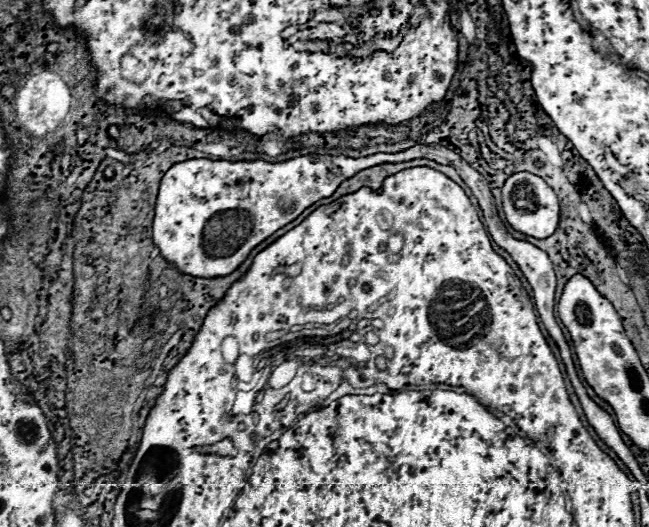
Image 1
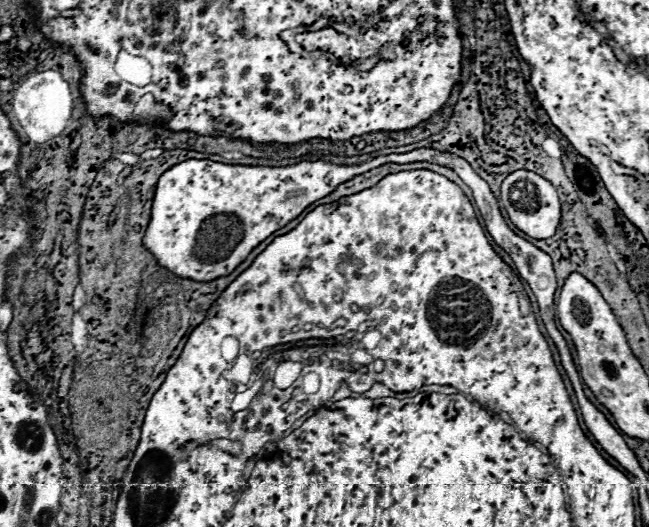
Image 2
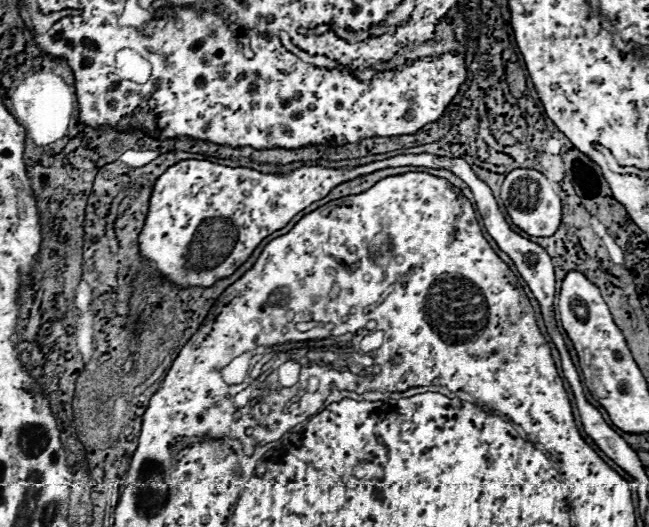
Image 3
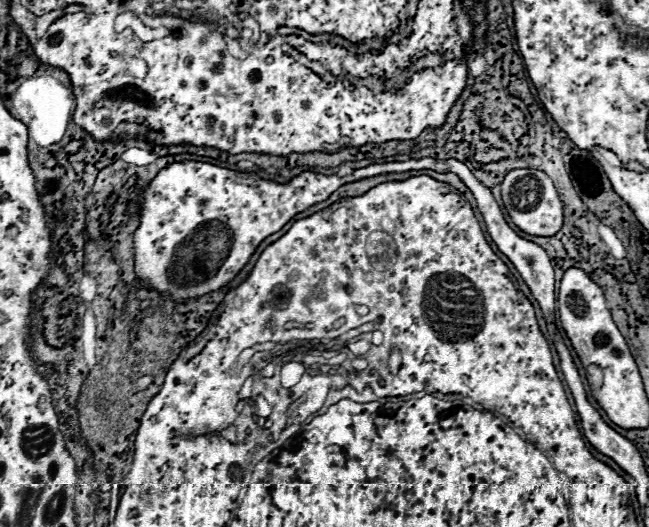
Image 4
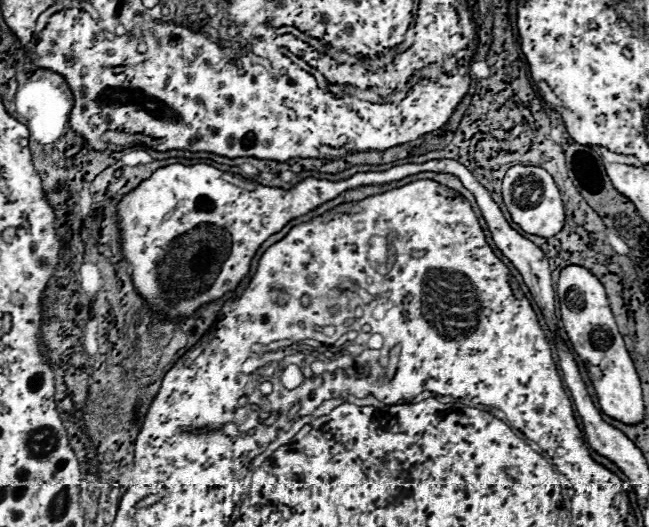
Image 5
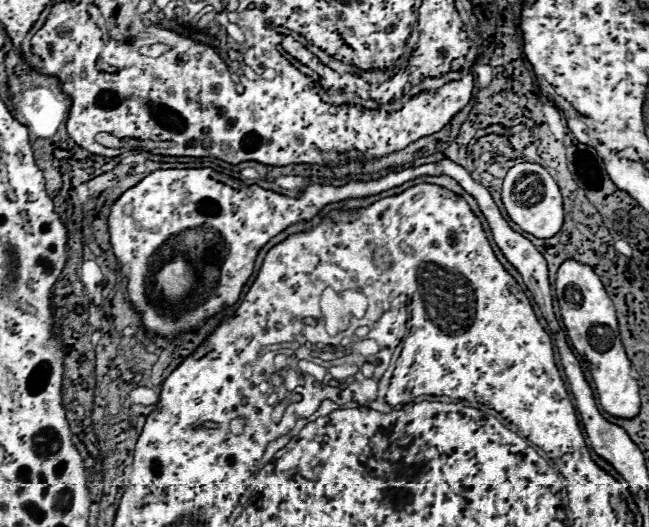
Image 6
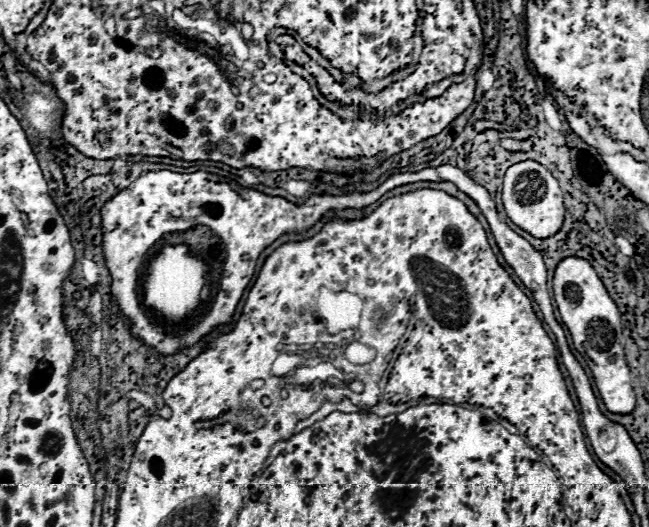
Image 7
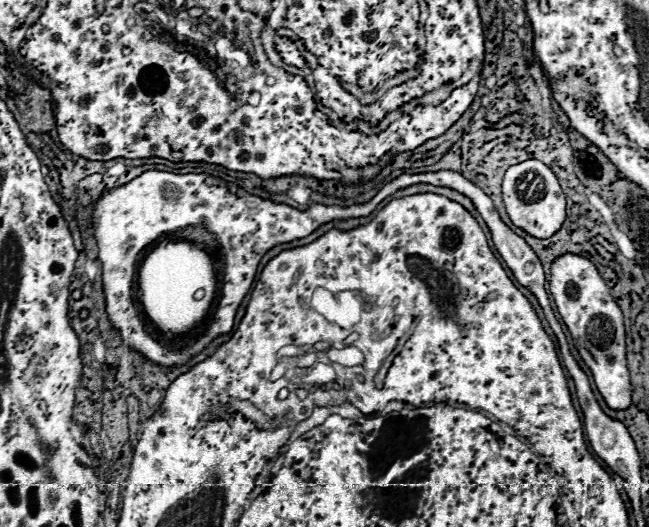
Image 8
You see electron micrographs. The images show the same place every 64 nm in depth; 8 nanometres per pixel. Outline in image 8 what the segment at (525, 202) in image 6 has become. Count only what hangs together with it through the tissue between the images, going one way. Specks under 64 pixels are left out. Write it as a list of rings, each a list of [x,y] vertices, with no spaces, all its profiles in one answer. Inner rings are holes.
[[[524,160],[506,170],[502,184],[502,200],[506,204],[506,212],[510,220],[518,228],[526,230],[530,236],[536,236],[540,240],[554,236],[566,218],[566,210],[564,210],[566,200],[560,190],[560,184],[554,172],[540,160]]]

